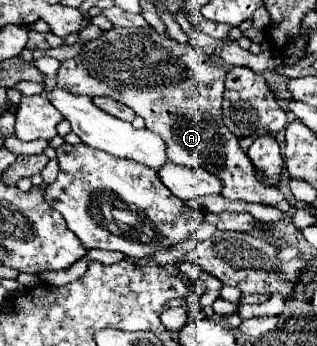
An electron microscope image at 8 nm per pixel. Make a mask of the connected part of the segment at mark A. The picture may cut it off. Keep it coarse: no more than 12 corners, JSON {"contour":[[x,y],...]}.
{"contour":[[114,27],[60,65],[58,87],[128,105],[172,163],[222,197],[284,195],[222,123],[210,55]]}

